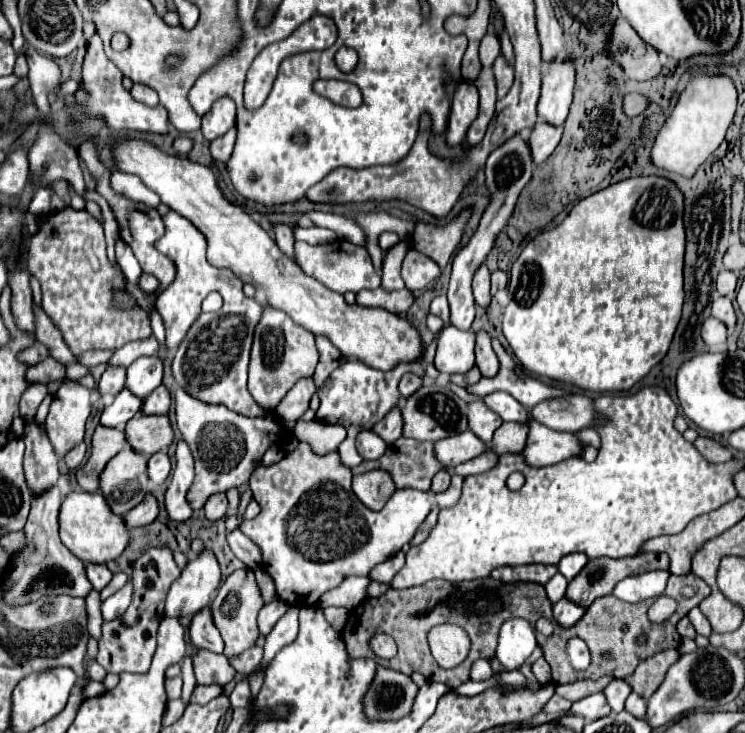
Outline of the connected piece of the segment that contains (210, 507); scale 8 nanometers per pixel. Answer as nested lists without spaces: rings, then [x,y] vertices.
[[[215,494],[213,498],[209,498],[209,502],[205,504],[205,512],[207,518],[211,522],[217,522],[221,518],[227,516],[227,496],[225,494]]]

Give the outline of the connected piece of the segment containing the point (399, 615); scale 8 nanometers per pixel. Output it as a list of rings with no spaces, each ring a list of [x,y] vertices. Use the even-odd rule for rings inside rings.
[[[481,578],[481,580],[471,580],[471,582],[459,582],[459,584],[451,584],[445,580],[429,580],[423,586],[413,586],[407,590],[389,588],[383,596],[365,598],[357,608],[353,608],[341,636],[347,646],[349,658],[371,658],[371,650],[367,648],[369,638],[379,632],[391,634],[399,648],[397,656],[391,660],[381,660],[381,658],[373,656],[377,664],[397,670],[397,672],[403,672],[407,676],[411,676],[413,672],[421,672],[431,682],[443,682],[449,688],[457,688],[461,682],[469,680],[471,664],[477,658],[485,658],[485,660],[493,658],[493,652],[497,648],[497,634],[505,620],[525,618],[531,624],[537,622],[539,604],[549,604],[547,594],[543,594],[543,592],[545,592],[543,586],[539,586],[535,582],[505,584],[505,582],[499,582],[493,578]],[[445,622],[459,624],[461,628],[467,630],[467,634],[471,638],[469,656],[465,658],[463,664],[459,664],[457,668],[451,668],[451,670],[441,668],[433,660],[433,656],[429,652],[429,644],[427,644],[427,632],[435,624],[445,624]],[[481,622],[487,622],[491,626],[491,630],[487,634],[481,634],[477,630],[477,624],[481,624]]]

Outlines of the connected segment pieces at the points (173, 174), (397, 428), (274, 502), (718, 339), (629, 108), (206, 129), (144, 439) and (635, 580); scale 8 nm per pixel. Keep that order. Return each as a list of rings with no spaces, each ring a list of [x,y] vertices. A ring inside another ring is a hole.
[[[125,140],[121,144],[115,146],[113,150],[115,156],[115,164],[121,172],[129,172],[129,174],[137,174],[153,192],[159,194],[161,202],[167,204],[171,210],[179,212],[181,216],[189,218],[207,238],[207,260],[213,266],[223,266],[233,270],[243,282],[253,284],[255,286],[255,300],[261,306],[271,306],[277,310],[283,310],[285,314],[289,314],[293,318],[295,324],[307,328],[309,332],[313,332],[315,336],[327,336],[331,340],[331,344],[347,358],[359,358],[361,362],[365,362],[367,366],[373,366],[377,370],[387,370],[389,366],[393,366],[393,362],[401,362],[401,358],[421,358],[423,354],[423,346],[421,346],[421,338],[417,336],[415,328],[401,316],[385,310],[385,308],[369,308],[369,306],[359,306],[359,304],[347,304],[343,300],[341,294],[325,288],[321,282],[317,282],[315,278],[307,276],[289,256],[285,256],[279,246],[275,244],[273,238],[269,238],[269,234],[239,206],[231,204],[219,190],[213,172],[207,166],[195,164],[187,158],[179,158],[179,156],[169,156],[161,150],[157,150],[153,144],[149,142],[141,142],[141,140]]]
[[[391,410],[381,422],[377,422],[377,426],[373,426],[373,432],[379,434],[387,444],[393,444],[399,436],[401,436],[401,412]]]
[[[301,442],[277,464],[269,468],[259,466],[249,480],[249,488],[253,492],[253,498],[259,502],[261,512],[253,520],[243,520],[239,528],[261,546],[263,570],[273,578],[277,596],[283,602],[299,608],[319,604],[319,598],[325,592],[337,588],[349,576],[369,576],[369,572],[377,564],[395,556],[403,548],[403,544],[413,538],[415,530],[431,510],[429,492],[397,490],[381,512],[371,512],[353,494],[351,470],[341,466],[339,454],[331,452],[325,456],[317,456],[305,442]]]
[[[707,318],[701,324],[701,338],[707,346],[715,346],[727,340],[727,328],[723,322],[717,322],[717,318]]]
[[[627,94],[627,98],[623,100],[623,112],[627,116],[639,116],[645,108],[647,108],[649,100],[643,94]]]
[[[223,96],[213,102],[211,110],[203,116],[203,136],[215,140],[223,136],[235,124],[235,102],[229,96]]]
[[[137,414],[137,418],[131,418],[127,422],[125,434],[129,446],[145,456],[153,456],[159,450],[167,450],[175,440],[173,426],[167,414],[163,416]]]
[[[653,570],[653,572],[645,572],[639,576],[629,576],[623,578],[615,588],[613,588],[613,596],[621,602],[639,602],[639,600],[647,600],[647,598],[657,598],[663,594],[665,584],[667,584],[669,572],[665,570]]]

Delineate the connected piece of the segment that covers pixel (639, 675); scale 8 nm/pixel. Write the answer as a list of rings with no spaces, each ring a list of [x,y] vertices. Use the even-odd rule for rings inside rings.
[[[669,648],[649,656],[645,662],[637,666],[637,670],[627,676],[627,684],[633,692],[637,692],[641,698],[651,698],[651,694],[657,690],[657,686],[663,682],[667,670],[679,659],[680,653],[677,649]]]

